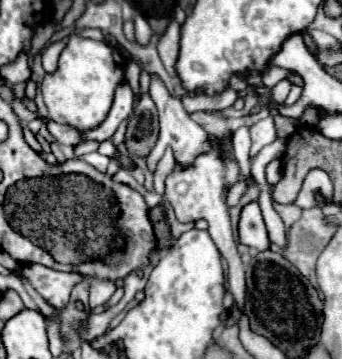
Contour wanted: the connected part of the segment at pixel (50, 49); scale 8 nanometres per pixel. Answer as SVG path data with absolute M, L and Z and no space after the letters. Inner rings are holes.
M66 39L54 43L54 45L48 45L44 51L42 51L42 65L44 65L44 71L46 73L54 73L56 71L56 65L58 65L58 57L60 57L60 51L64 49L66 45Z

